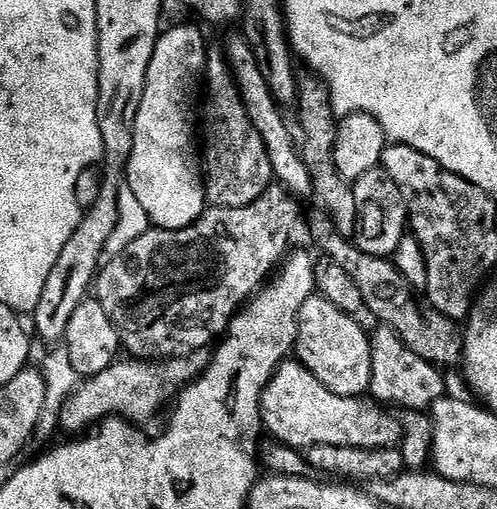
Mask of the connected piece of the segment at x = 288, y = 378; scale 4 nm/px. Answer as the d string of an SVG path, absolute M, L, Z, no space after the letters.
M296 358L282 360L261 392L261 423L264 431L269 431L268 435L278 444L298 450L308 450L311 446L355 446L363 450L394 447L400 441L401 427L392 415L388 416L385 412L388 411L372 398L340 396L327 390L327 386L323 386L323 382L319 382L319 378L315 378L315 374L311 374L311 370L307 370Z

